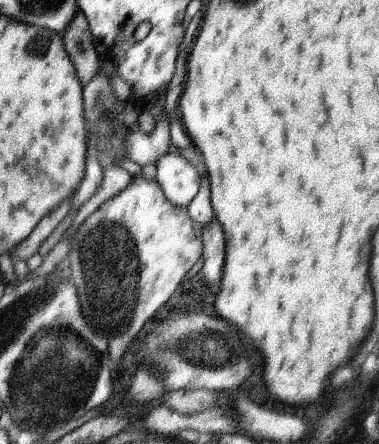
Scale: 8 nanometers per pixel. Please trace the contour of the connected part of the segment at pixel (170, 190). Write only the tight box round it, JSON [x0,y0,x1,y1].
[154,153,200,207]

